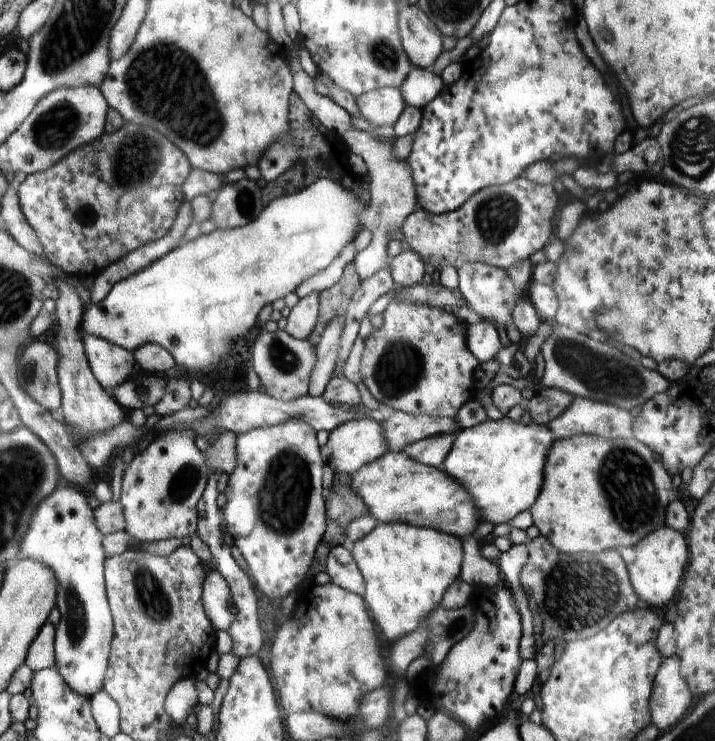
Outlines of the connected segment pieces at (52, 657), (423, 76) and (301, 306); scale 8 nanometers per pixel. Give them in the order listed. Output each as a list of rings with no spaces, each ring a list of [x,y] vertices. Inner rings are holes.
[[[47,622],[47,626],[43,626],[43,632],[39,632],[35,644],[31,644],[31,652],[27,658],[27,666],[33,668],[35,674],[41,670],[55,668],[57,664],[55,644],[57,644],[57,626]]]
[[[413,66],[413,72],[407,76],[407,82],[401,88],[401,94],[403,94],[403,102],[407,102],[407,106],[421,110],[441,90],[445,90],[441,76],[435,76],[433,70]]]
[[[313,292],[295,304],[287,318],[287,334],[297,340],[307,340],[311,336],[319,320],[319,296],[321,292]]]

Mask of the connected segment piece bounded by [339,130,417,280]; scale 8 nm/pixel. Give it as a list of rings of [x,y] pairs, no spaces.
[[[345,130],[343,134],[339,134],[339,138],[345,142],[347,150],[351,154],[361,156],[361,160],[367,166],[367,174],[371,178],[371,194],[369,194],[369,206],[373,206],[375,212],[375,224],[371,226],[371,240],[365,246],[365,250],[357,252],[351,266],[355,268],[355,274],[365,280],[369,276],[373,276],[377,270],[389,266],[389,256],[387,256],[387,244],[389,244],[389,236],[395,228],[403,226],[401,222],[417,210],[417,202],[415,202],[415,194],[413,194],[413,178],[411,178],[411,170],[409,164],[405,160],[395,160],[393,156],[393,144],[395,142],[381,142],[377,138],[373,138],[371,134],[365,132],[355,132],[355,130]]]

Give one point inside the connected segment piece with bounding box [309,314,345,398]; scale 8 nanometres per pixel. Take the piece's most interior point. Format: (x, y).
(327, 347)

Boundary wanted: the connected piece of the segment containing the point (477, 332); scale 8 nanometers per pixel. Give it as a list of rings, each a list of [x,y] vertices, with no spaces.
[[[487,322],[471,324],[467,328],[467,340],[469,340],[471,354],[475,354],[475,358],[479,358],[479,364],[495,358],[499,348],[501,348],[495,326],[491,326]]]

